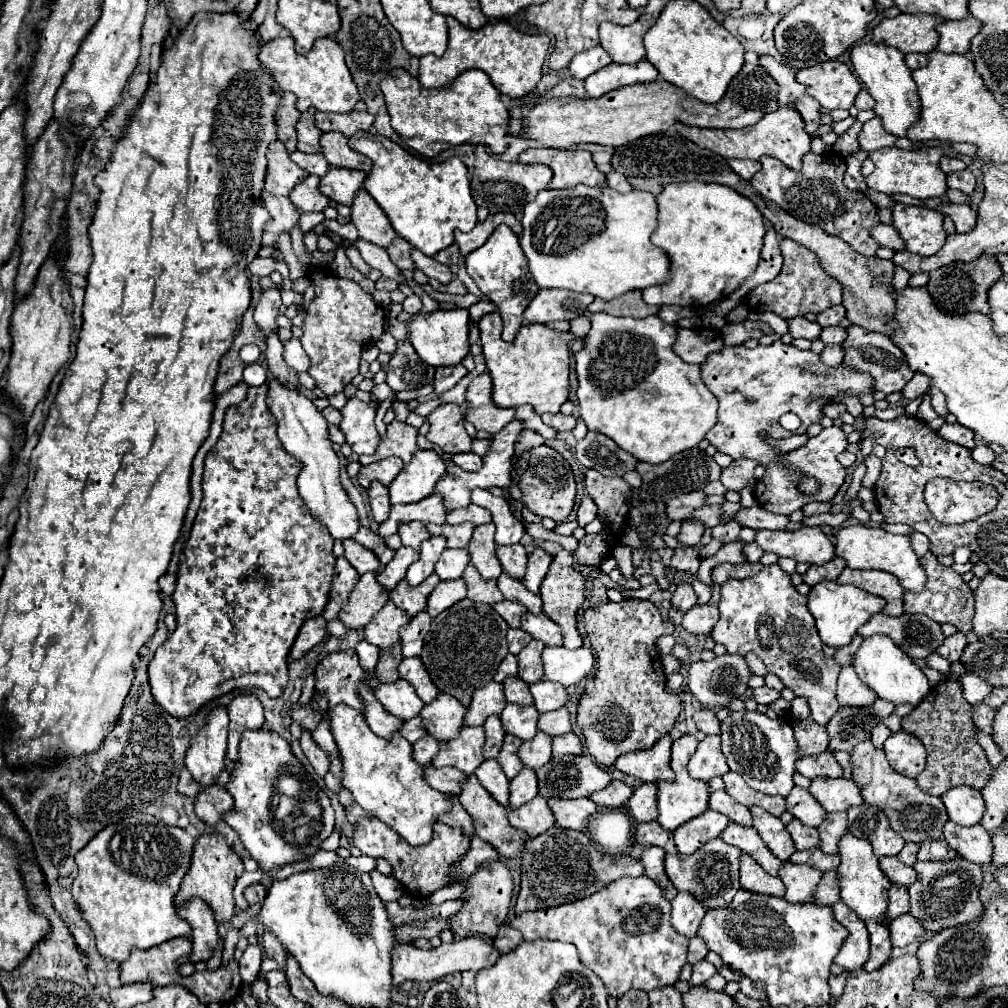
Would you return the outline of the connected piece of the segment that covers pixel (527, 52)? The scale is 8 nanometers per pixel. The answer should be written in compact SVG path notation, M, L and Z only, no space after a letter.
M446 18L448 24L448 48L442 58L438 56L422 56L420 58L420 84L430 90L442 90L452 86L452 82L466 70L482 70L490 76L496 90L510 98L522 98L536 90L542 64L550 48L550 38L546 34L522 34L508 22L488 22L480 30L468 30L456 18Z

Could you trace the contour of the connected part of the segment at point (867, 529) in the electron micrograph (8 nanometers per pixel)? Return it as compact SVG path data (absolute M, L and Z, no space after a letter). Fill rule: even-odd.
M846 526L836 534L836 556L842 556L848 568L874 568L894 574L900 584L910 592L922 592L926 584L926 572L920 564L920 558L914 554L910 536L896 536L882 528L874 526Z

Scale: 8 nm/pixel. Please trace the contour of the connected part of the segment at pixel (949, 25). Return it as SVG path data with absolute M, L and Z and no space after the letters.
M968 16L964 20L956 20L956 22L944 22L940 24L936 30L940 34L940 42L938 42L938 50L940 52L954 52L954 54L966 54L970 50L970 42L972 38L980 32L982 24L980 20Z

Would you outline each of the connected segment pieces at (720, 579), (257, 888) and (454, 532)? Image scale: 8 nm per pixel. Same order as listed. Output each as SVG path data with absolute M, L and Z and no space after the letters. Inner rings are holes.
M744 562L744 564L718 564L712 568L712 580L718 584L724 584L728 578L748 578L762 570L764 566L760 562Z
M258 882L258 884L252 884L252 886L248 886L246 890L244 890L244 896L246 896L246 900L248 900L248 904L252 906L252 904L260 904L264 898L266 898L266 888Z
M468 522L456 524L456 526L452 526L452 524L442 524L442 526L428 524L426 528L434 536L438 536L438 534L440 536L446 536L446 540L448 540L446 546L448 548L466 548L468 542L470 542L470 536L474 532L474 524L468 524Z

